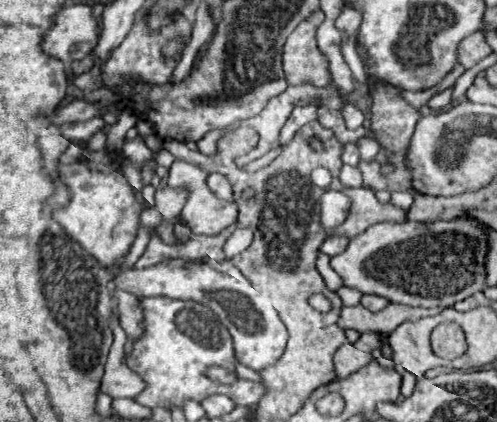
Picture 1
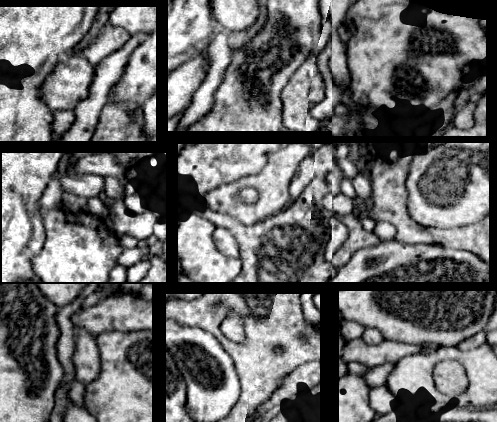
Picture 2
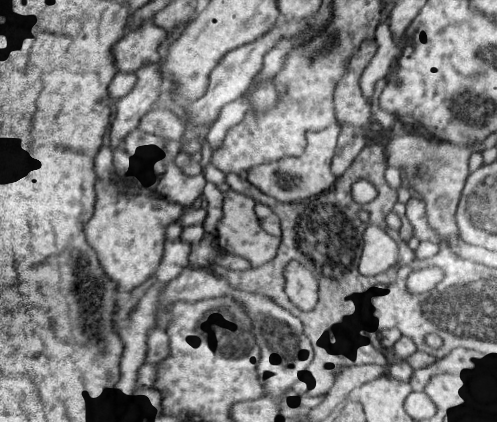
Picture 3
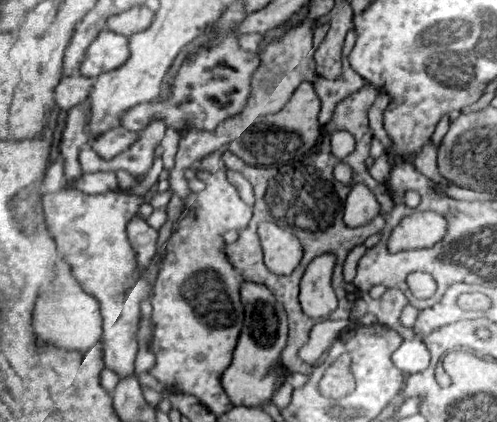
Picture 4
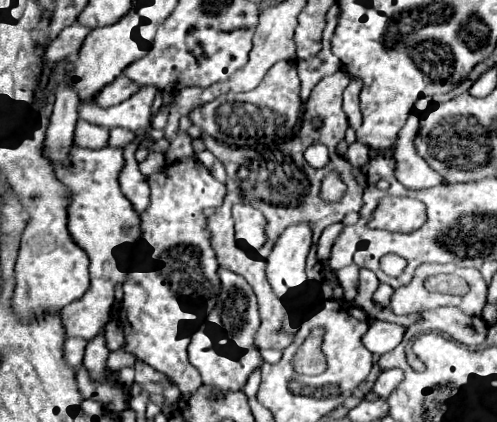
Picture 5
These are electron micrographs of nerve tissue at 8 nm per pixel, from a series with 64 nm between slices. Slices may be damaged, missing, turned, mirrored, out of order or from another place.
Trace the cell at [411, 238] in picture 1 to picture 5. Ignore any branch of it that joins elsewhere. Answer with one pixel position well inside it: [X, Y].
[469, 224]

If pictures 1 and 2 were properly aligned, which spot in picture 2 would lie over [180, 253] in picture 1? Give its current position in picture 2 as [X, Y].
[133, 290]

